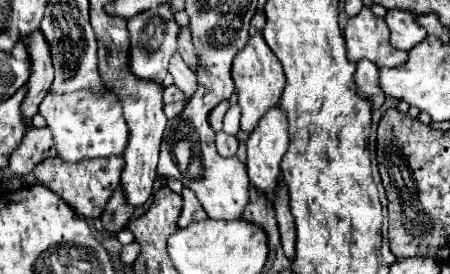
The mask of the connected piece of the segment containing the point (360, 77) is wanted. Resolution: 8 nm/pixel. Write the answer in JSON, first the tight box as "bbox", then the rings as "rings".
{"bbox":[354,59,384,109],"rings":[[[364,59],[358,63],[356,73],[354,73],[356,91],[360,93],[360,97],[368,99],[374,109],[380,109],[384,103],[384,93],[380,93],[380,89],[376,89],[376,77],[378,77],[378,67],[372,65],[372,61]]]}

